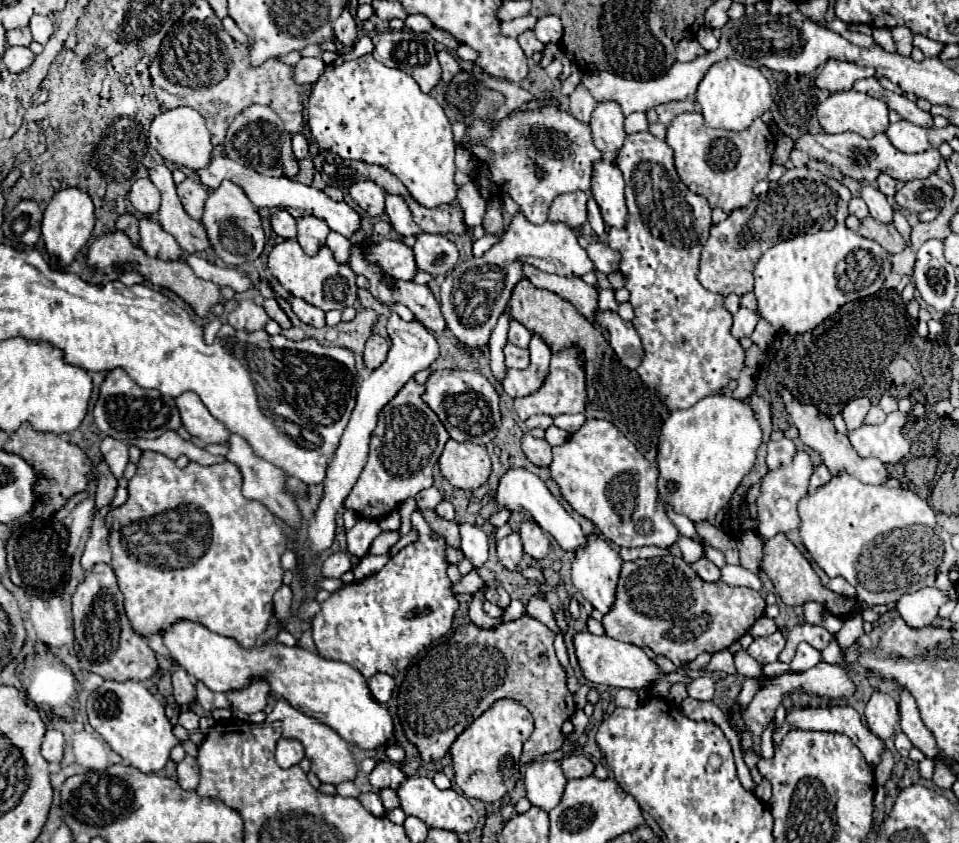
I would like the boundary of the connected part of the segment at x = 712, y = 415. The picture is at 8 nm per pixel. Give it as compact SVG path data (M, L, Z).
M712 394L696 402L692 408L676 410L664 422L658 438L658 498L662 504L672 506L674 512L688 516L692 522L714 524L718 510L722 510L742 478L756 462L758 446L762 444L762 430L754 418L750 404L732 398L730 394Z

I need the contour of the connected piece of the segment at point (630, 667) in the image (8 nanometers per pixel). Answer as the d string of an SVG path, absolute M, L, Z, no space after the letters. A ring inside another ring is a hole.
M578 632L574 634L574 650L578 664L582 668L582 674L588 682L592 684L606 684L606 686L616 686L616 688L630 688L630 690L640 690L662 674L660 668L646 656L646 652L634 644L614 640L610 636L594 636L590 632Z

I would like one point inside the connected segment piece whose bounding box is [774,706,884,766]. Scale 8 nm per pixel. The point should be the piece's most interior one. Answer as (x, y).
(843, 719)

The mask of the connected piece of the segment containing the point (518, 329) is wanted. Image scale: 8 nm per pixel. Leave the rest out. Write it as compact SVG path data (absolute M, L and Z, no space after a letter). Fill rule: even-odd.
M510 320L510 330L508 330L508 342L524 348L524 326L518 320Z

